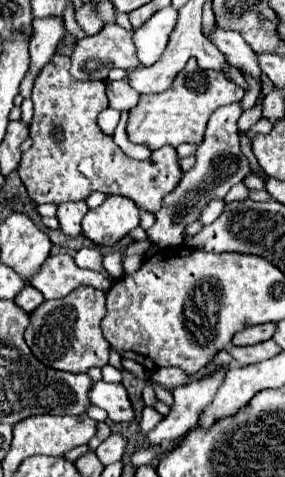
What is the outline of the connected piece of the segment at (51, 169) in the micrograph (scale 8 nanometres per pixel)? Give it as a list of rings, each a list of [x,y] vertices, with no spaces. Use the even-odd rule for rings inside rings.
[[[54,54],[52,60],[42,68],[34,82],[32,90],[32,102],[34,102],[34,118],[30,124],[30,136],[34,140],[32,148],[22,154],[20,166],[18,166],[18,176],[24,182],[28,194],[32,200],[38,204],[42,202],[70,202],[70,200],[84,200],[90,192],[98,190],[104,194],[120,194],[136,202],[140,210],[152,210],[156,214],[162,208],[164,198],[178,186],[182,178],[182,168],[180,168],[180,158],[176,156],[176,150],[166,146],[160,150],[154,150],[148,160],[132,160],[128,158],[118,144],[114,142],[112,136],[106,136],[100,132],[96,124],[96,116],[108,106],[106,92],[104,92],[104,82],[80,82],[70,76],[70,58],[62,54]],[[60,128],[60,140],[56,138],[54,130]]]

